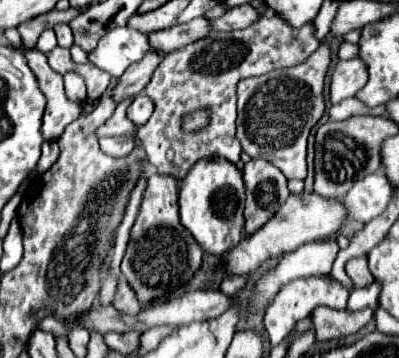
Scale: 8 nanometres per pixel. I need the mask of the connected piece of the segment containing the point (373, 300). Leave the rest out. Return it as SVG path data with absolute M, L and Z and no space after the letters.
M372 283L368 289L352 289L350 301L348 301L348 309L350 311L358 311L364 307L376 309L378 307L378 293L380 293L380 285Z

